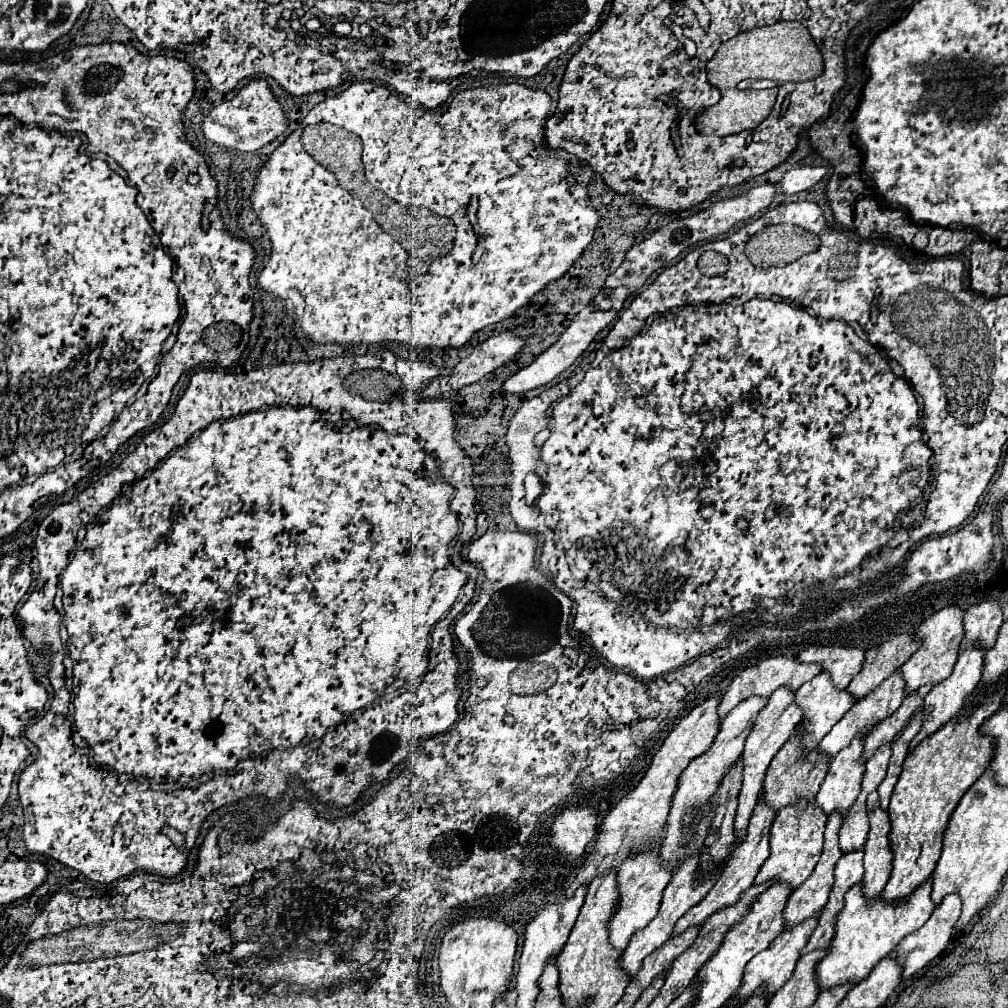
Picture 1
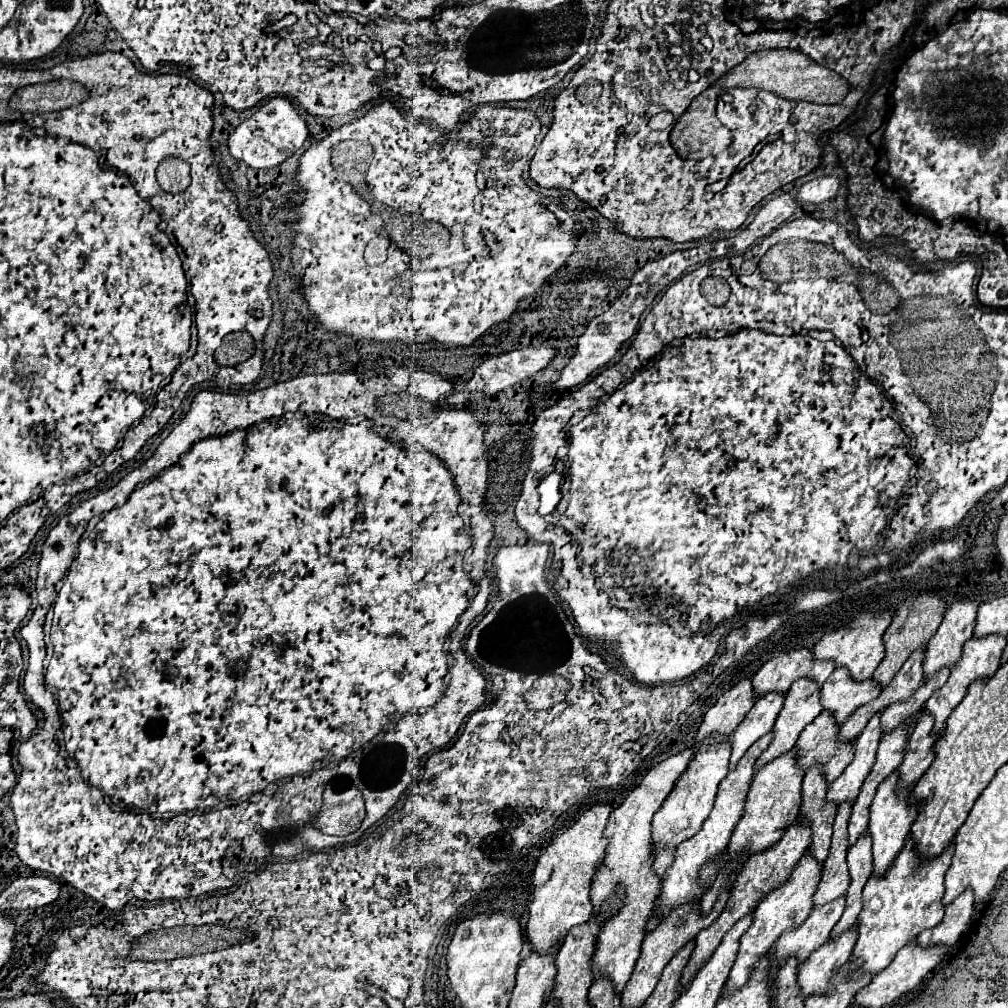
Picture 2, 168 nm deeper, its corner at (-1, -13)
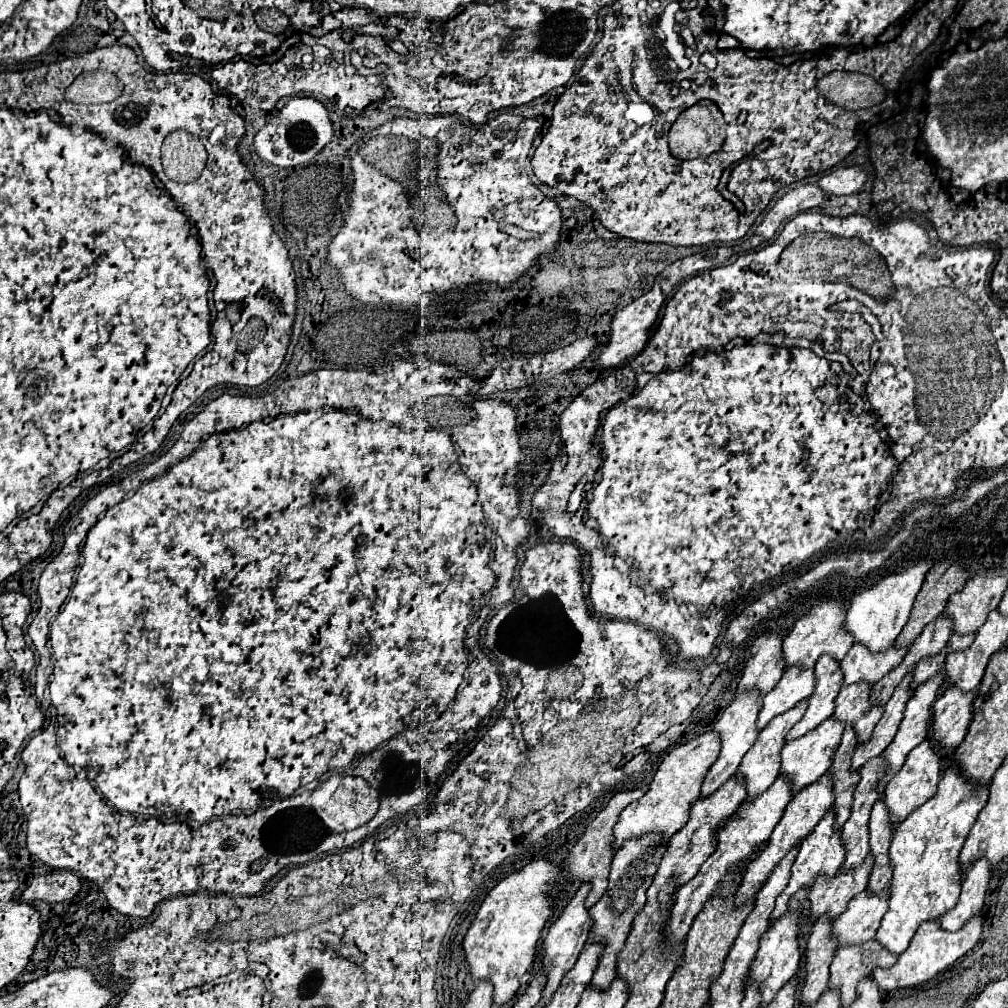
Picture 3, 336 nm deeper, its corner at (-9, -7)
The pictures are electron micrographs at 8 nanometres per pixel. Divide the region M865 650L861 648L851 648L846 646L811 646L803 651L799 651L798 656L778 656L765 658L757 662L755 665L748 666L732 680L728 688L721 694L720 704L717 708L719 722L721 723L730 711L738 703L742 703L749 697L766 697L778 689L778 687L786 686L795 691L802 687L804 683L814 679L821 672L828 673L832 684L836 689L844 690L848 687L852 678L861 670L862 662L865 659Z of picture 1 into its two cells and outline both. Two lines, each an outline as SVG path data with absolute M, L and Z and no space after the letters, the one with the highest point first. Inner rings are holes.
M811 646L799 651L797 661L802 663L818 663L822 672L828 673L832 684L836 689L844 690L848 687L852 678L861 670L862 662L865 659L865 650L846 646Z
M797 656L765 658L755 665L748 666L747 669L743 669L743 671L731 681L732 683L730 683L728 688L720 695L720 704L717 708L719 722L721 723L730 711L734 710L734 707L736 707L738 703L742 703L742 701L749 699L749 697L770 698L770 695L772 695L778 687L782 686L786 686L795 691L802 687L804 683L810 681L810 679L814 679L814 677L821 672L822 667L818 665L818 663L802 663L801 661L797 661Z

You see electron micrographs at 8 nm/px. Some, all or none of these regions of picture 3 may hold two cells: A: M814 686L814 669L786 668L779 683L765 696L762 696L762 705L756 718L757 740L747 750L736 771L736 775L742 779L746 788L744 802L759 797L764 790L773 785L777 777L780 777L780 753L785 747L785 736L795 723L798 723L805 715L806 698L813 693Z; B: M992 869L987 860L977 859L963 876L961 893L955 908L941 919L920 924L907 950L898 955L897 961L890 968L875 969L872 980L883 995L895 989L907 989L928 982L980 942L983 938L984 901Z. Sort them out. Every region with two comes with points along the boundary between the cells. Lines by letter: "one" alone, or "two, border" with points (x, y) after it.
A: two, border (805, 699), (773, 717), (758, 731)
B: two, border (982, 913), (977, 913), (955, 931), (945, 930), (938, 923), (938, 920)

